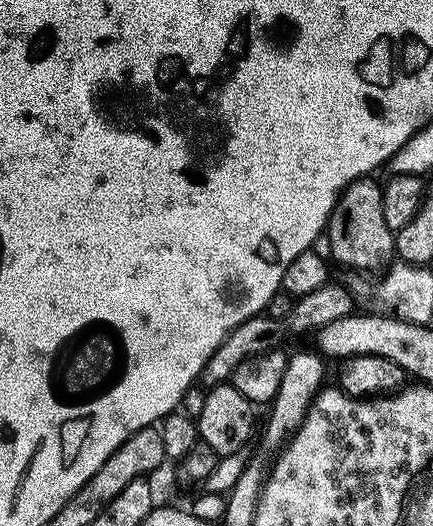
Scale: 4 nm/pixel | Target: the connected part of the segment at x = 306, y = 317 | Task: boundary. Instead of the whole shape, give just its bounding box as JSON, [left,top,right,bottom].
[200,283,356,387]

